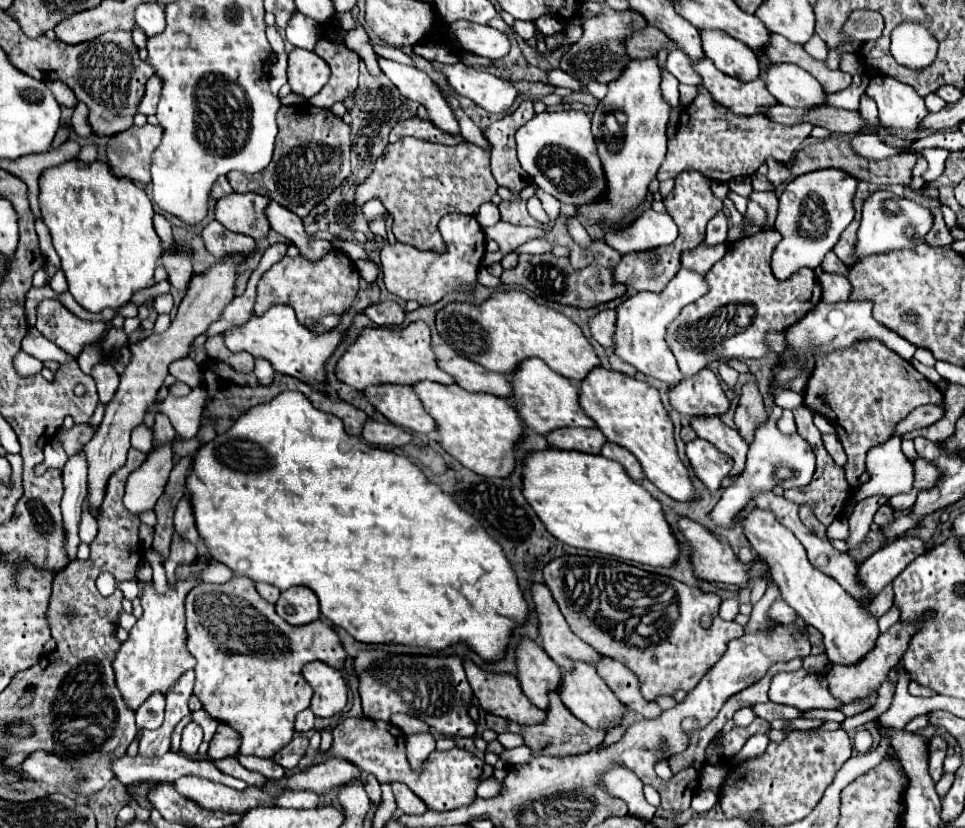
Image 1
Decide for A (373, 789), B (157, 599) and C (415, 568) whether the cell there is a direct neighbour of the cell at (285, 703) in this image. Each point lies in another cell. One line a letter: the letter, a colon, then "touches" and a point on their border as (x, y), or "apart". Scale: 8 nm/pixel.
A: apart
B: touches (184, 625)
C: touches (247, 577)

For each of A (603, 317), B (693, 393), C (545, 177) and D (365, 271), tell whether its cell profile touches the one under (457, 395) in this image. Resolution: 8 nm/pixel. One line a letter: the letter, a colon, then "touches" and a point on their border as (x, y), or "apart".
A: apart
B: apart
C: apart
D: apart

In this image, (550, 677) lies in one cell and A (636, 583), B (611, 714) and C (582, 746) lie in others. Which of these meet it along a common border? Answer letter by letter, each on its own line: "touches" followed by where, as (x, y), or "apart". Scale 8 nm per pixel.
A: apart
B: touches (561, 680)
C: touches (548, 698)

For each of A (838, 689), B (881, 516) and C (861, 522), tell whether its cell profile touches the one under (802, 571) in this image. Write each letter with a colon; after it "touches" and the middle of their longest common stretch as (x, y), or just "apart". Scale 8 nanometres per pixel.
A: touches (862, 659)
B: apart
C: apart

